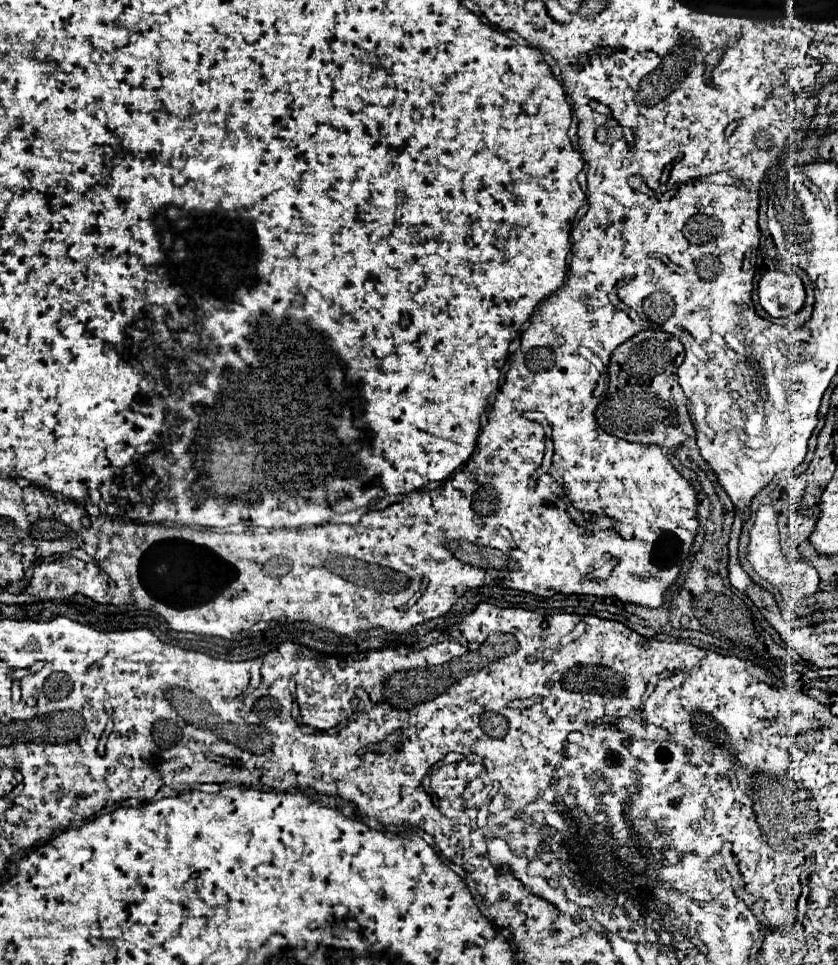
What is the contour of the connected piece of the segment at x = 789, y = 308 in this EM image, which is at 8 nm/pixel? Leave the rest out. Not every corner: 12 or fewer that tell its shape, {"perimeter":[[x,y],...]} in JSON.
{"perimeter":[[771,270],[759,280],[759,304],[771,318],[805,304],[795,272]]}

